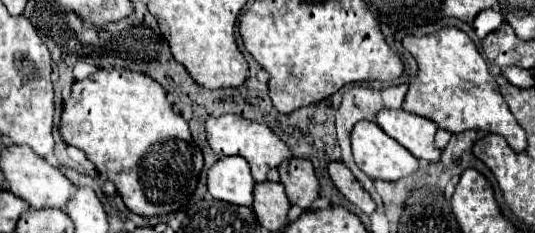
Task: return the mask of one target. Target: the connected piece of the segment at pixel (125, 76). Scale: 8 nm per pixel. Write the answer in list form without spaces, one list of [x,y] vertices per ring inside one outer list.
[[[99,69],[83,81],[75,81],[69,99],[63,103],[59,133],[67,145],[85,151],[87,159],[115,183],[123,203],[137,215],[165,215],[189,201],[203,169],[201,149],[193,143],[187,121],[173,111],[165,89],[145,73],[123,69]]]

